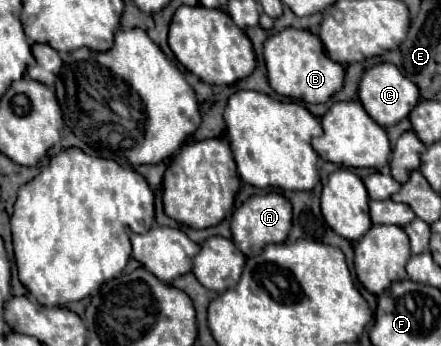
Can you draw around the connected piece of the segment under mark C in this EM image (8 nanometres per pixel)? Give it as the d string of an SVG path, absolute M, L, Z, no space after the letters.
M381 62L381 64L365 70L365 74L361 78L361 84L359 84L359 100L365 106L367 114L377 124L387 128L387 126L397 124L399 120L403 120L405 116L409 116L409 112L419 102L419 88L417 88L415 82L411 82L407 76L403 76L395 64Z

